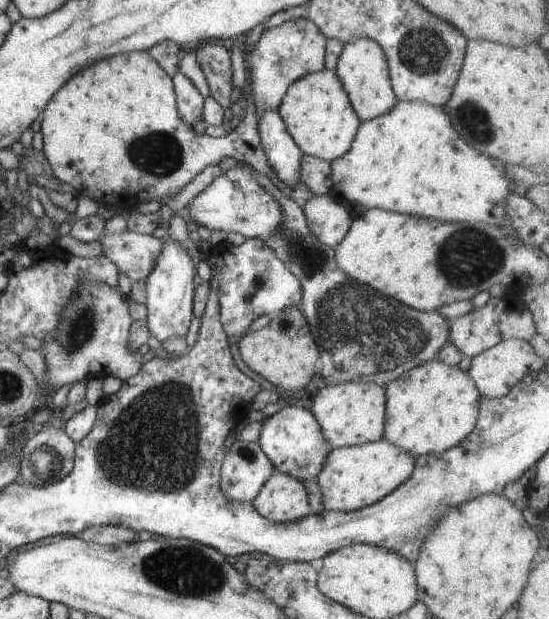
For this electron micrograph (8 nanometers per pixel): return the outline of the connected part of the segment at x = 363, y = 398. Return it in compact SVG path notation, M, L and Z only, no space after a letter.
M341 381L327 384L311 404L315 416L331 449L350 447L384 438L386 387L373 382Z

